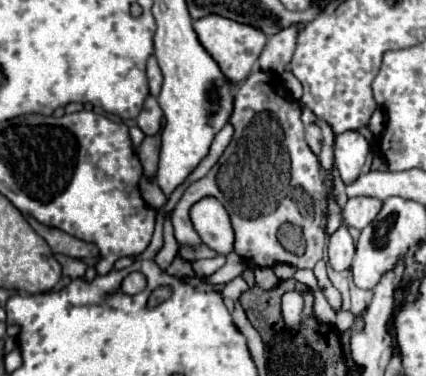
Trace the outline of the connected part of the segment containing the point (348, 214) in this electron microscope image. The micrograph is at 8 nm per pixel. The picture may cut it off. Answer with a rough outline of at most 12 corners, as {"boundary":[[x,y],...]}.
{"boundary":[[352,197],[342,209],[348,227],[364,229],[380,213],[382,201]]}

